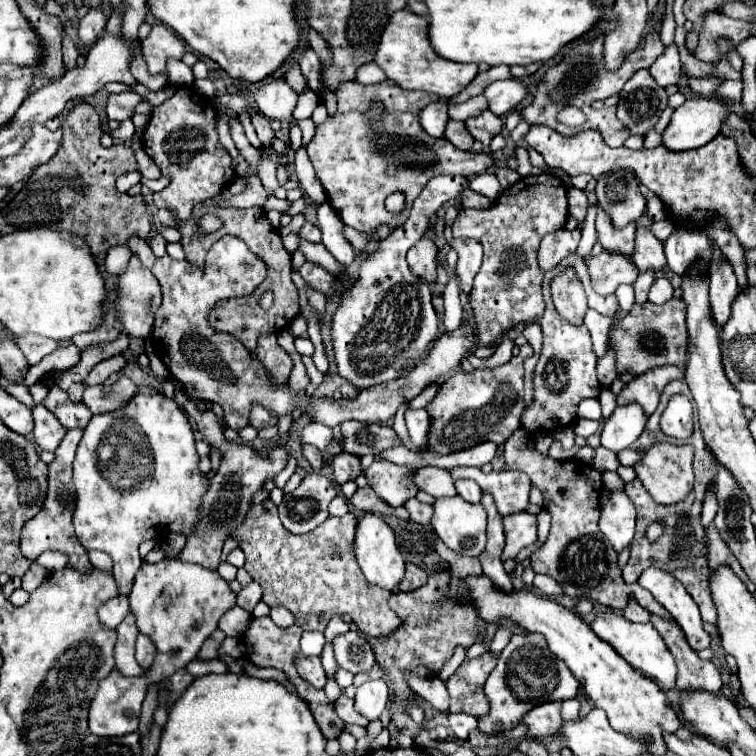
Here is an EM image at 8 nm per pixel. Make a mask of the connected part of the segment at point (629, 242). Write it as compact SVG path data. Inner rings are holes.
M598 205L596 229L598 229L598 243L600 243L604 249L608 249L608 251L622 251L622 253L626 253L626 255L632 255L636 223L630 221L626 227L618 229L618 227L614 227L610 215L608 215L606 211L602 211L602 207Z

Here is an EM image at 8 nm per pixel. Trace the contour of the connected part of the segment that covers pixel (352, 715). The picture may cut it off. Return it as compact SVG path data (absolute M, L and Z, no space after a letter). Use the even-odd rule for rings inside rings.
M340 695L336 701L334 701L334 713L344 721L344 723L356 723L356 725L368 725L366 719L362 719L362 715L358 715L354 711L354 699L346 697L346 695Z

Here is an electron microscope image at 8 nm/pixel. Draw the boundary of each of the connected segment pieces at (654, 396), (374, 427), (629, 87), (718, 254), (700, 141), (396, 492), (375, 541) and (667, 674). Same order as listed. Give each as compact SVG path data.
M676 365L654 367L652 371L646 371L636 379L632 379L630 383L626 383L624 389L616 395L616 405L624 407L624 405L636 403L642 407L646 415L652 415L658 407L664 387L670 381L684 381L684 377L686 373L682 367L676 367Z
M344 421L340 425L342 447L346 453L356 457L366 453L378 453L390 447L402 445L402 439L396 431L382 423L362 423L362 421Z
M646 69L636 71L620 91L618 119L632 135L646 135L668 105L666 91Z
M710 239L712 245L712 263L710 263L710 307L714 309L714 319L718 323L726 323L730 317L730 305L736 299L738 283L732 265L716 245L716 241Z
M688 99L680 105L662 133L662 147L670 151L690 151L706 145L720 133L722 119L730 109L720 99Z
M374 461L366 471L368 485L392 507L404 505L406 499L414 497L418 487L410 483L410 471L412 467L406 465L394 465L390 461Z
M366 513L356 527L356 543L354 543L354 553L358 559L358 565L362 569L362 573L366 575L366 579L382 589L388 591L396 591L398 583L404 577L404 557L396 545L396 537L394 531L382 521L382 517Z
M606 611L606 613L598 613L594 617L594 621L590 623L590 629L606 643L610 643L636 671L640 671L642 675L656 679L662 687L670 689L676 685L676 663L672 653L668 651L666 643L662 643L662 637L658 635L658 631L654 631L652 623L632 623L628 621L624 615L614 613L614 611Z

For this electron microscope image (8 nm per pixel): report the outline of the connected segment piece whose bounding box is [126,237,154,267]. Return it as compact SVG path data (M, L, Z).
M130 237L126 245L128 245L128 249L132 251L132 255L136 255L136 257L140 259L140 263L142 263L144 267L150 267L150 263L154 261L154 253L152 253L150 245L148 245L144 239L140 239L140 237Z

